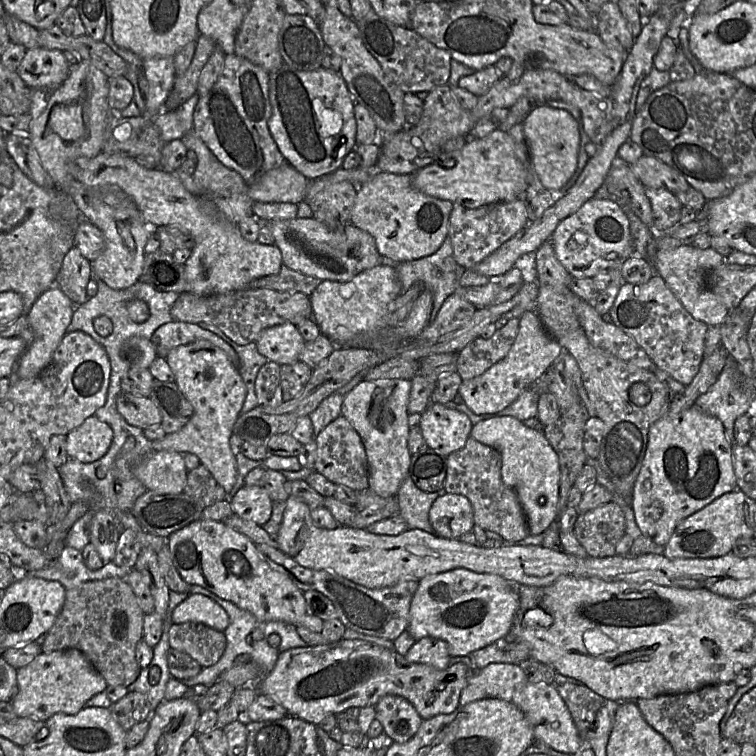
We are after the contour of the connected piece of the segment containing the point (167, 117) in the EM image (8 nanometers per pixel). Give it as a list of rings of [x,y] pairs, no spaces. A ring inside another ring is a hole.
[[[194,95],[174,111],[162,111],[155,119],[164,144],[181,139],[193,130],[193,112],[199,95]]]

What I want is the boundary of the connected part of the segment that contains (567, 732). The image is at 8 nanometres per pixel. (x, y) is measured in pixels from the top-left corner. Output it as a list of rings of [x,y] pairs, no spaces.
[[[490,663],[478,672],[470,674],[460,695],[460,706],[485,698],[498,698],[515,704],[530,723],[535,740],[556,751],[576,754],[584,746],[572,715],[555,686],[529,682],[518,664]]]

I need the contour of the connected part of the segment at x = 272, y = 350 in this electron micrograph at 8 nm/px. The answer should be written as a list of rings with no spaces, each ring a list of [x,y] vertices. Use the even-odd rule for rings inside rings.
[[[284,323],[262,331],[255,343],[258,352],[269,361],[287,365],[299,361],[306,341],[296,325]]]

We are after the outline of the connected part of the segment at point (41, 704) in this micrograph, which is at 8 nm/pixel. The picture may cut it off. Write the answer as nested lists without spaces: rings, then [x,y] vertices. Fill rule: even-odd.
[[[74,648],[39,653],[28,665],[17,669],[17,684],[18,690],[10,701],[15,714],[41,721],[55,714],[78,713],[91,697],[108,686],[88,658]]]

